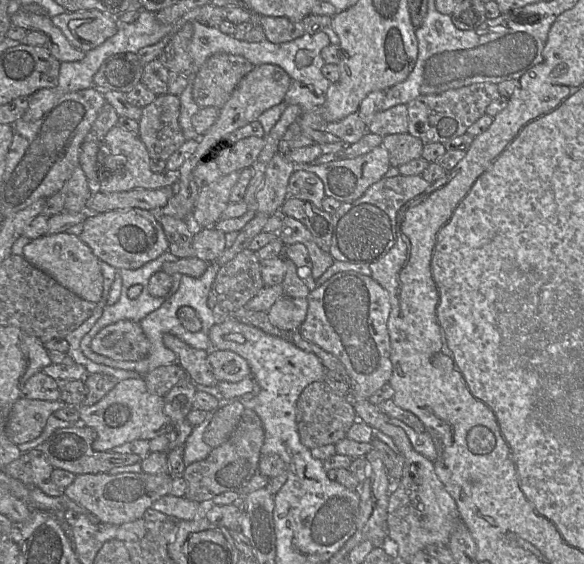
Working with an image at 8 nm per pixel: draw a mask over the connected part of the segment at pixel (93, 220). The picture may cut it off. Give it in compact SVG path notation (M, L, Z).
M142 209L89 213L79 238L101 261L117 269L135 270L168 251L169 243L157 215Z

